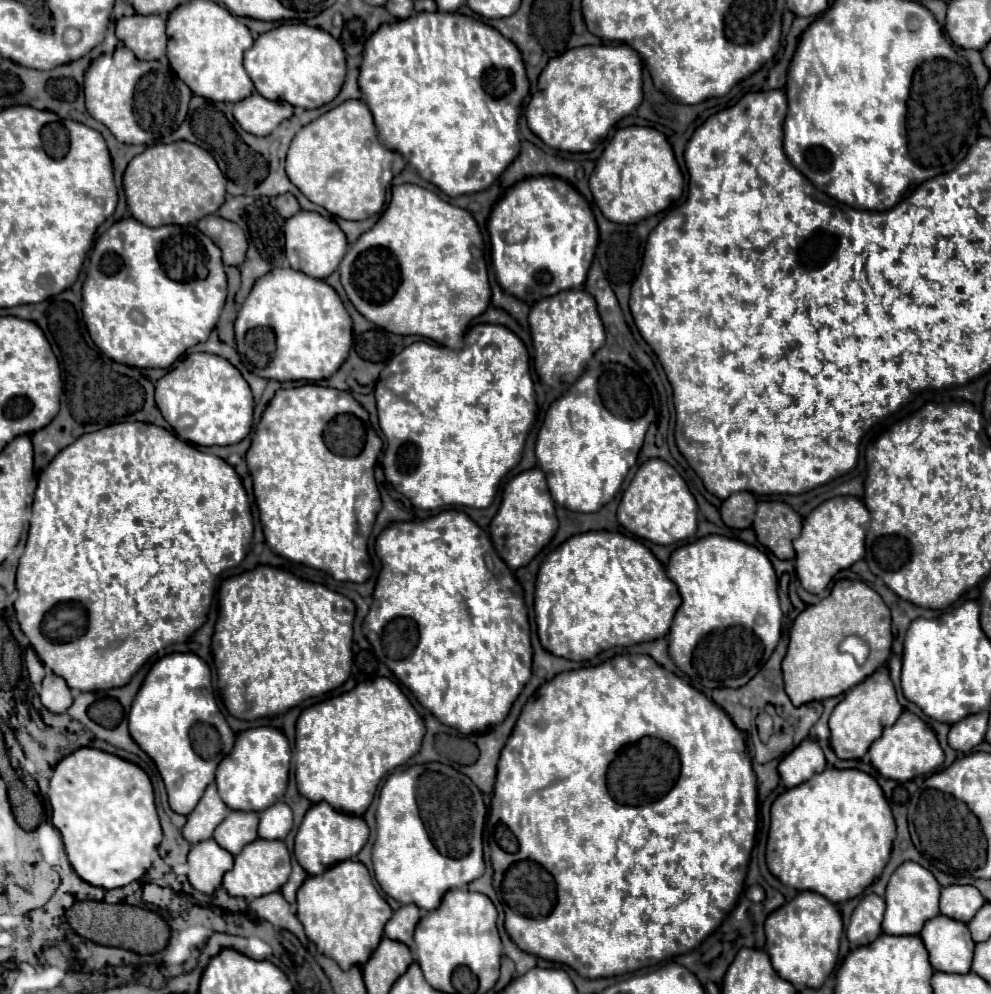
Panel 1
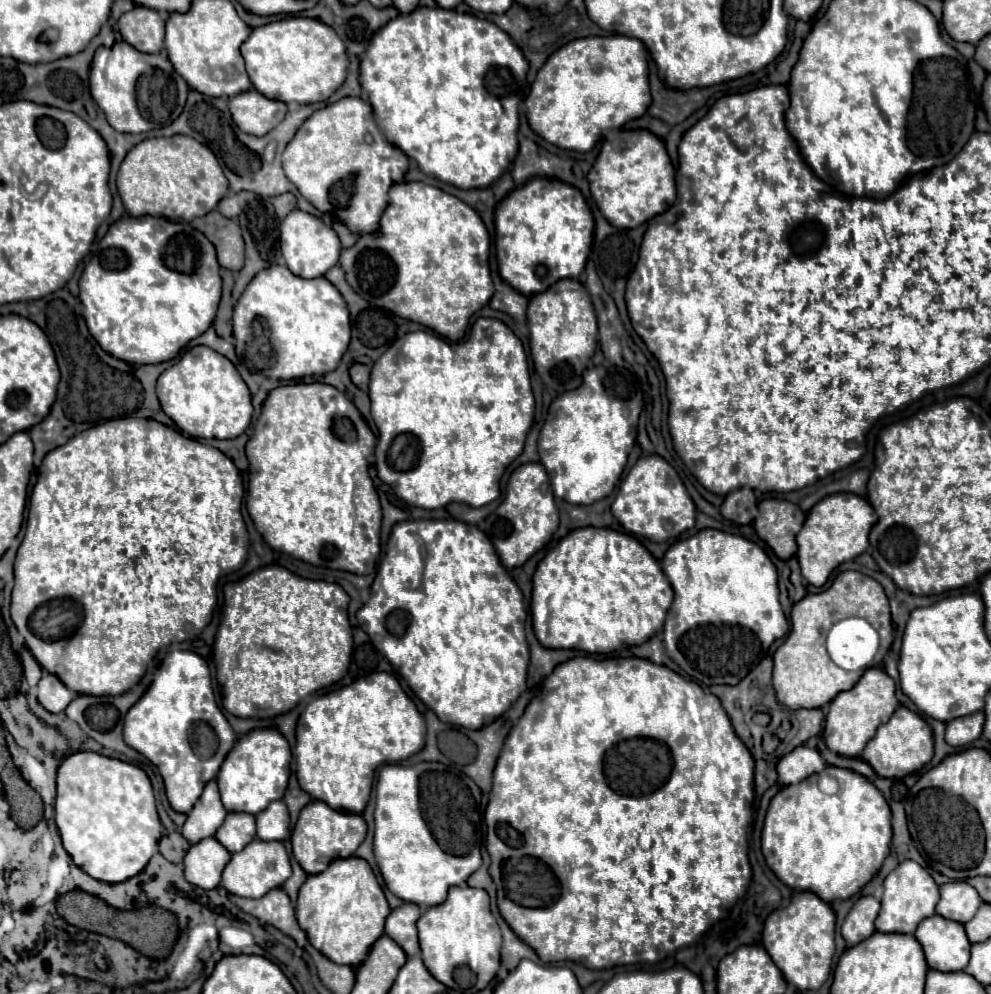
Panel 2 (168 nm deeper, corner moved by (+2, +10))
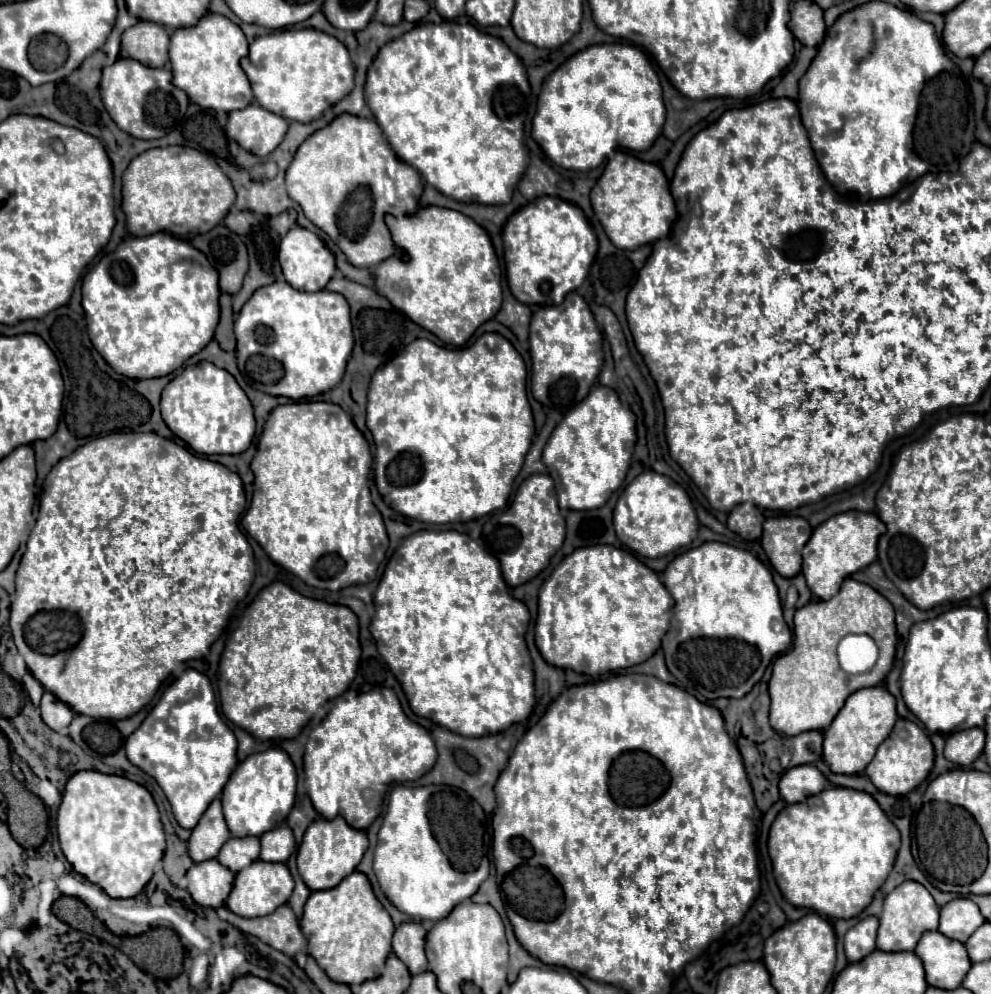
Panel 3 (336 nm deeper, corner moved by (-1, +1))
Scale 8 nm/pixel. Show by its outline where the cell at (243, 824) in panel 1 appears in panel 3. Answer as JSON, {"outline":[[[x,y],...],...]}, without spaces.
{"outline":[[[230,837],[222,851],[218,853],[218,861],[228,867],[230,871],[238,873],[240,869],[248,867],[252,861],[256,861],[260,855],[258,851],[258,839],[234,839]]]}

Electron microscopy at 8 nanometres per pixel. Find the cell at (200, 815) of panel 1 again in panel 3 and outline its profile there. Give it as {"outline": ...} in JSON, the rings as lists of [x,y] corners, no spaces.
{"outline":[[[214,799],[204,811],[198,825],[192,829],[192,835],[188,839],[188,853],[194,863],[212,859],[218,855],[226,839],[230,839],[230,831],[222,815],[222,803],[220,799]]]}

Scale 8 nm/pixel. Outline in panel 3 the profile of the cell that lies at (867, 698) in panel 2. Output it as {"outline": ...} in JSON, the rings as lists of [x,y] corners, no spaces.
{"outline":[[[866,687],[852,693],[828,729],[824,729],[824,759],[834,773],[864,773],[866,765],[876,755],[878,745],[890,735],[898,719],[894,695],[882,687]]]}

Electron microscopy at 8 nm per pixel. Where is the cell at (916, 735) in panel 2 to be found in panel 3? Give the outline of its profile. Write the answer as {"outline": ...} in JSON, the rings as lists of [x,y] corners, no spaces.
{"outline":[[[898,719],[892,733],[878,747],[876,757],[866,767],[866,775],[876,785],[878,791],[888,795],[906,795],[928,777],[932,765],[934,765],[934,747],[926,731],[922,731],[914,721]]]}

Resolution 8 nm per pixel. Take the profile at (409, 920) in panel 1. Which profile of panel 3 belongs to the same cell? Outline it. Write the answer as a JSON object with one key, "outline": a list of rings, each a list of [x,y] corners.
{"outline":[[[418,921],[402,923],[396,927],[392,937],[394,955],[404,961],[412,975],[426,971],[426,955],[424,955],[424,935],[426,929]]]}

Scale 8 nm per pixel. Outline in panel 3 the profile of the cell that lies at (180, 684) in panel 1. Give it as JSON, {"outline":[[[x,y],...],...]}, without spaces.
{"outline":[[[186,669],[166,691],[160,705],[126,739],[128,759],[152,775],[170,801],[180,827],[192,829],[212,799],[222,793],[236,759],[236,737],[222,721],[208,677]]]}

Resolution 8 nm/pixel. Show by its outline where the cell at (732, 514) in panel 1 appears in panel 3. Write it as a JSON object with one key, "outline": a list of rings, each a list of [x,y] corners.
{"outline":[[[740,503],[728,513],[728,529],[744,539],[760,539],[762,535],[762,511],[754,503]]]}

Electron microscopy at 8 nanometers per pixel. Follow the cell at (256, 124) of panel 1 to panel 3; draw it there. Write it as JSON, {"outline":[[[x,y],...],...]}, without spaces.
{"outline":[[[258,103],[232,111],[226,133],[254,155],[268,155],[274,151],[288,131],[288,119],[266,111]]]}

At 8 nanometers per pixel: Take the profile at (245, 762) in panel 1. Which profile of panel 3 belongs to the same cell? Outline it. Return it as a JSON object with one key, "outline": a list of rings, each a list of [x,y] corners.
{"outline":[[[272,747],[262,753],[248,755],[238,767],[234,775],[230,775],[224,791],[222,791],[222,807],[228,829],[236,837],[256,835],[278,827],[286,821],[296,797],[296,769],[286,751]]]}

